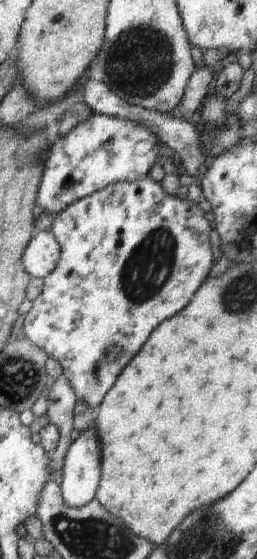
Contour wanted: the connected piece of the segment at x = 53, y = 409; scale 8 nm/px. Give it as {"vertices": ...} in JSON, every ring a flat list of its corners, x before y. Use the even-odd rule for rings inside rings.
{"vertices":[[62,375,54,381,48,394,47,416,49,423,54,424,59,431,60,441,53,452,49,453,52,462,54,479,59,480,64,465,65,455,72,443,70,432,73,426,73,417,77,402,76,394,69,381]]}

